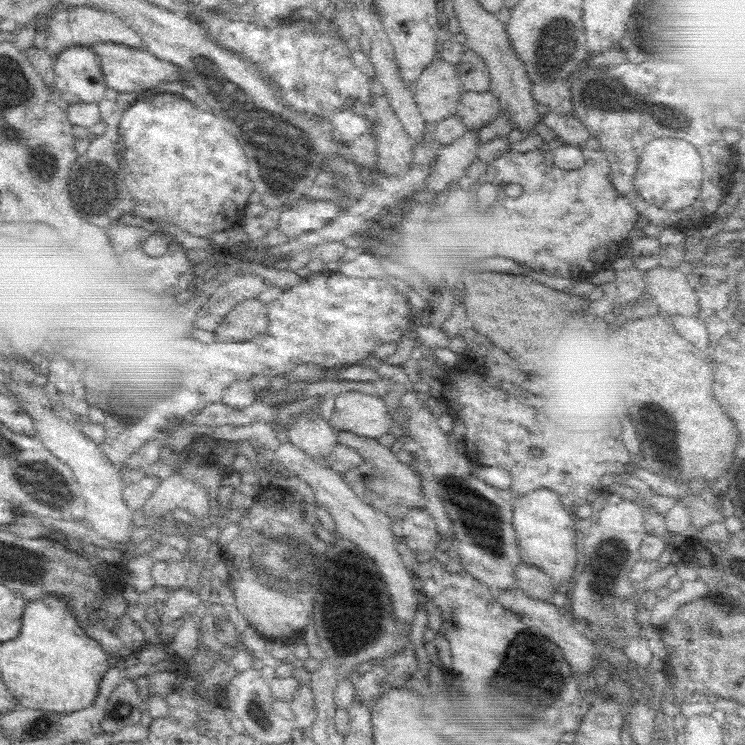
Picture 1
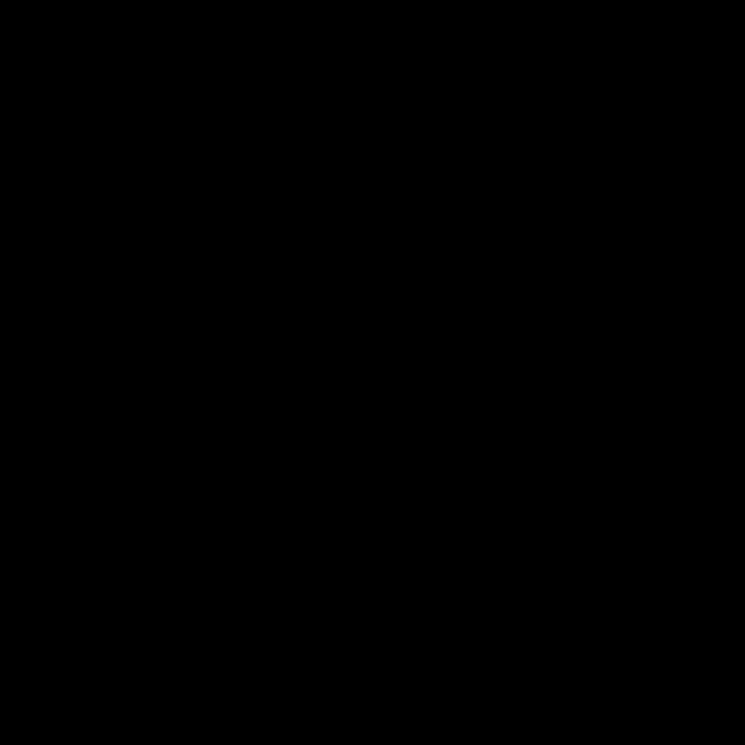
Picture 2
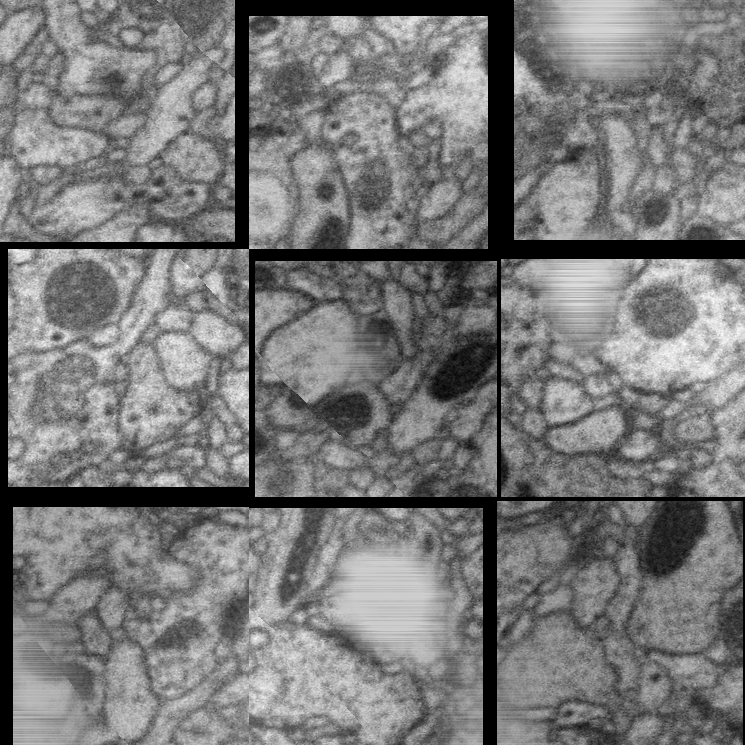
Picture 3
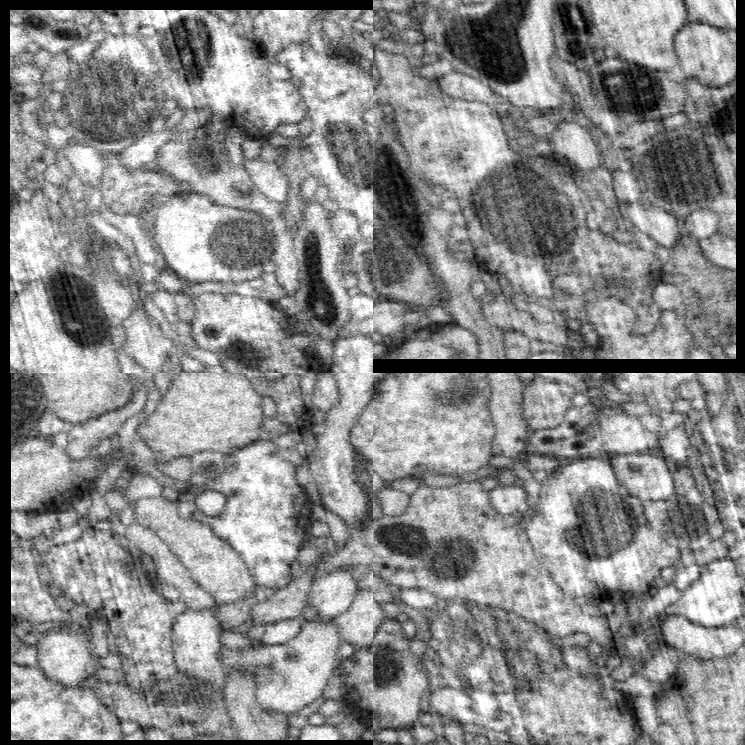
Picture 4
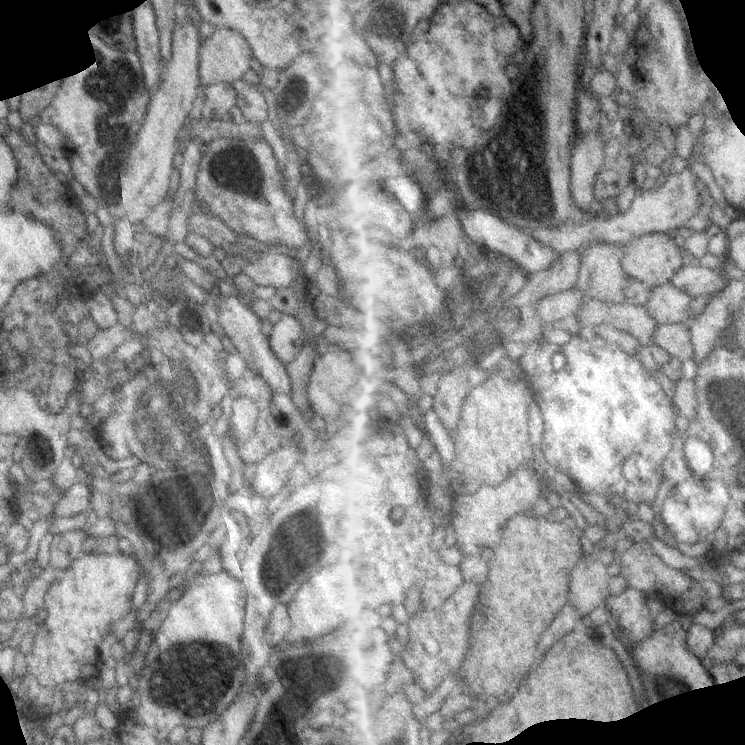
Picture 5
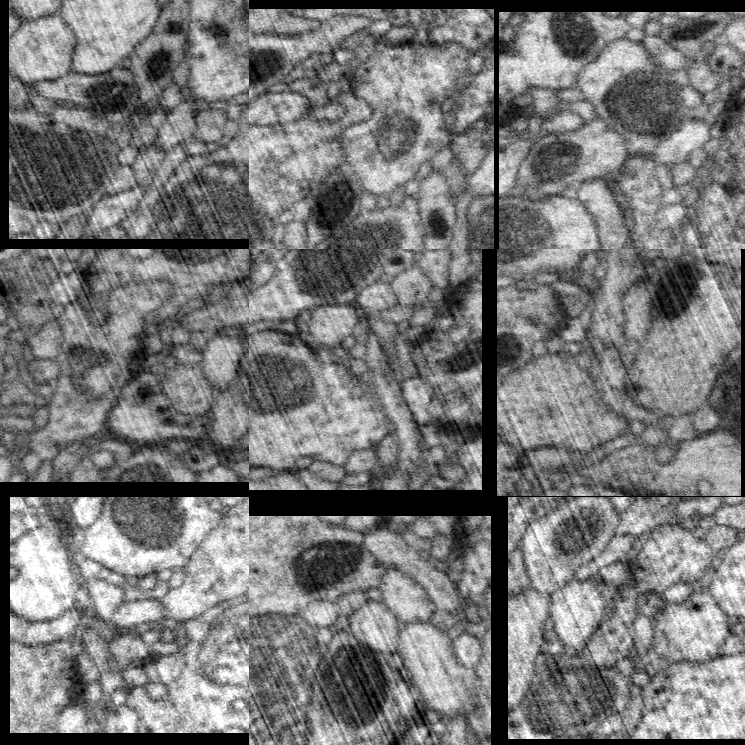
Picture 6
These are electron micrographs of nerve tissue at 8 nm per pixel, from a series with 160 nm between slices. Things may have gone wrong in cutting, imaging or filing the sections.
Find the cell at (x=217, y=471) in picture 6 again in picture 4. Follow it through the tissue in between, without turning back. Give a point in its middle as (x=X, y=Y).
(x=507, y=500)

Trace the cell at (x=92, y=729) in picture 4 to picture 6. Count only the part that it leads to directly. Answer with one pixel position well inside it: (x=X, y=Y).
(x=740, y=706)

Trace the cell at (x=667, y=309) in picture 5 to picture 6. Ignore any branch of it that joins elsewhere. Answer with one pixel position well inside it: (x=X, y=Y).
(x=407, y=602)

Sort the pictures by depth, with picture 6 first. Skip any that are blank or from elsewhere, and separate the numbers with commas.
6, 4, 3, 1, 5

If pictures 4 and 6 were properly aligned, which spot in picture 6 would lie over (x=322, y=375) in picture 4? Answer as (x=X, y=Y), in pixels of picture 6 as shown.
(x=416, y=373)

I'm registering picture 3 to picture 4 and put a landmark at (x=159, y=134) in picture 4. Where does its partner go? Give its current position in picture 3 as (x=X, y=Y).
(x=582, y=96)

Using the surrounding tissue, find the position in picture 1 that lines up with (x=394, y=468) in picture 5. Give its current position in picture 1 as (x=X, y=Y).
(x=487, y=410)

